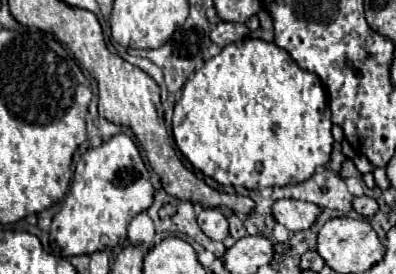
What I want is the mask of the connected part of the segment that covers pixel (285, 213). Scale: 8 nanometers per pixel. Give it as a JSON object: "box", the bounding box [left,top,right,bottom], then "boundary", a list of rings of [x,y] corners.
{"box":[272,198,322,230],"boundary":[[[288,198],[288,200],[276,200],[272,212],[276,222],[286,226],[288,230],[308,230],[320,216],[322,208],[310,202]]]}

